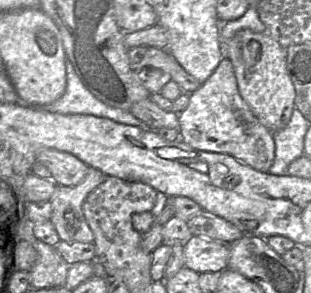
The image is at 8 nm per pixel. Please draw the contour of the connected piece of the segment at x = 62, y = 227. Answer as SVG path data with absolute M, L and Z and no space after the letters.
M90 167L84 179L74 186L56 185L51 198L52 216L60 240L94 243L93 232L83 213L87 196L107 179L107 175Z

